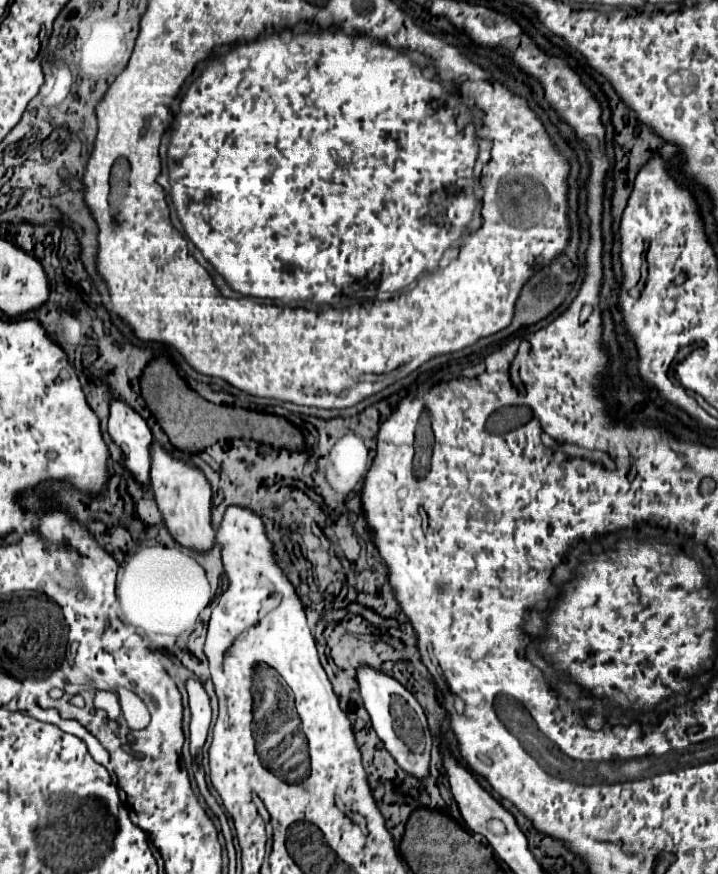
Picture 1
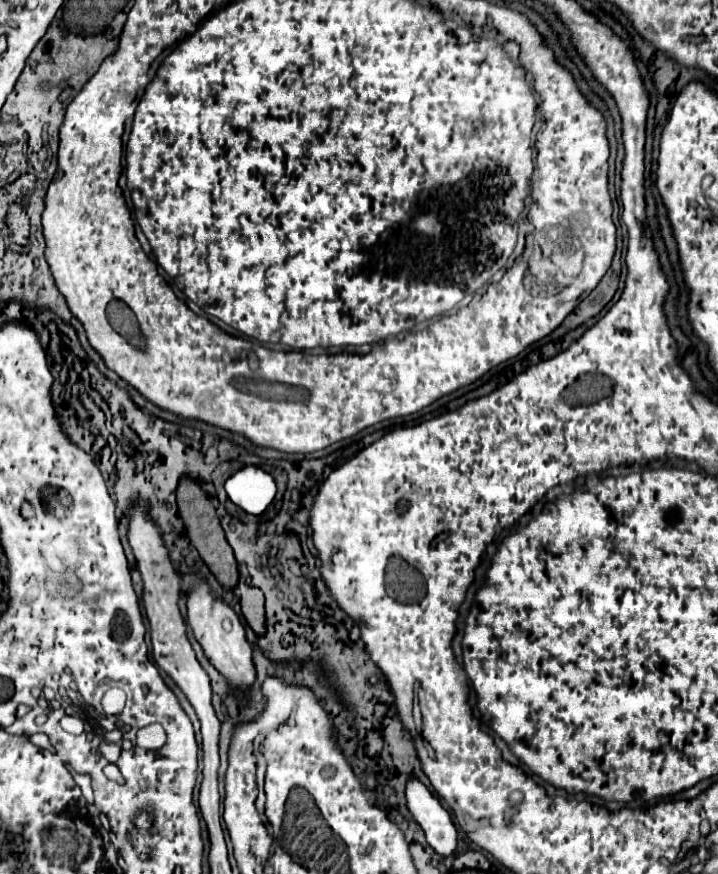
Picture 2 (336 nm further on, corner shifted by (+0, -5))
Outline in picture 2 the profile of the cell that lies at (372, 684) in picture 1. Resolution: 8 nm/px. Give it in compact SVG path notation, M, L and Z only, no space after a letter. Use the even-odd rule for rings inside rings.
M415 778L407 784L407 808L423 828L427 844L439 856L451 858L457 852L457 828L441 802Z

